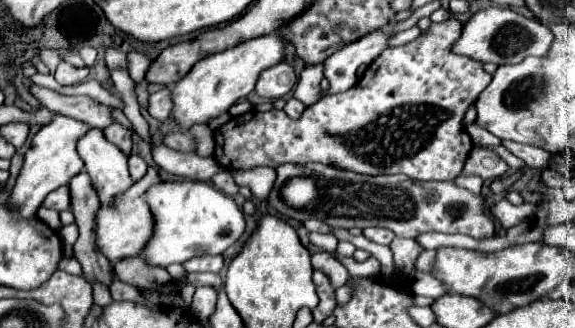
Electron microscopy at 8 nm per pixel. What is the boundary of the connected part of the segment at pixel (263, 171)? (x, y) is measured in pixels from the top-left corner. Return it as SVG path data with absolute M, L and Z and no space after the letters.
M258 167L252 171L236 171L232 173L232 177L238 187L248 187L254 197L268 201L268 195L276 179L276 171L270 167Z

